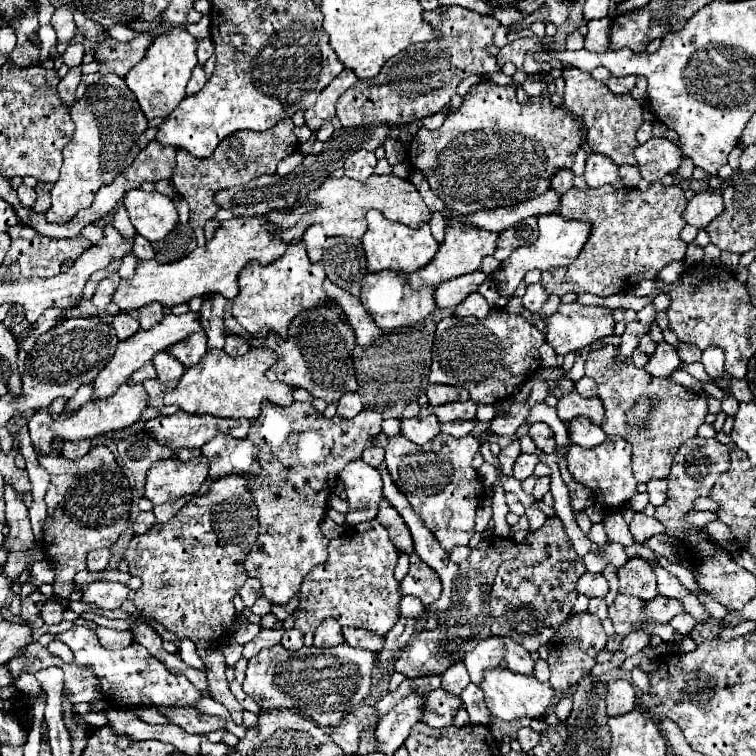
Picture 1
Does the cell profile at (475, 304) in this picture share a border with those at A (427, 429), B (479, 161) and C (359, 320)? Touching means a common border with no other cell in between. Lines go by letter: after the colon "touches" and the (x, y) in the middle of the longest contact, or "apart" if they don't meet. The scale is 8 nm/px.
A: apart
B: apart
C: apart

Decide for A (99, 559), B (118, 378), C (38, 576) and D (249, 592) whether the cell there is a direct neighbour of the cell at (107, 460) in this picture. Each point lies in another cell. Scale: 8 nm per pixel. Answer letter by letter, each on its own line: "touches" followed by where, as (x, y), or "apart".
A: touches (90, 551)
B: apart
C: touches (52, 568)
D: apart

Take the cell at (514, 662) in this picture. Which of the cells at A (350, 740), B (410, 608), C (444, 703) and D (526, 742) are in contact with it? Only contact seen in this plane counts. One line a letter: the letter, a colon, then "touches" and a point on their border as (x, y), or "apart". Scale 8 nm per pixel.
A: apart
B: apart
C: apart
D: apart

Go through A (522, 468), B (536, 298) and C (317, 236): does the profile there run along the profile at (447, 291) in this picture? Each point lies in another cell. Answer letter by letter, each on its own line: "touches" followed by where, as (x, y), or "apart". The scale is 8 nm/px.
A: apart
B: apart
C: apart

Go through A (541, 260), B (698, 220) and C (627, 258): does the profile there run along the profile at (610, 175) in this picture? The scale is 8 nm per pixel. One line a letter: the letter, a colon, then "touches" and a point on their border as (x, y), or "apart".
A: apart
B: apart
C: touches (608, 185)

